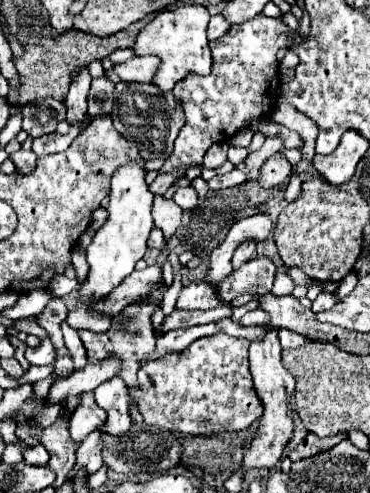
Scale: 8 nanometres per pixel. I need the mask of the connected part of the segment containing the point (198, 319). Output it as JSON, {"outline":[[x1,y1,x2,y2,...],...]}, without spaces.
{"outline":[[220,307,220,309,208,309,208,311,180,311,174,309,172,315,168,315,164,319,164,323,156,329,156,333,164,335,172,329,180,329,180,327,192,327,192,325,204,325,204,323,212,323,218,321,222,317,230,317,232,315,232,307]]}

